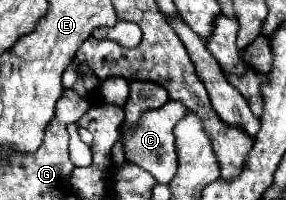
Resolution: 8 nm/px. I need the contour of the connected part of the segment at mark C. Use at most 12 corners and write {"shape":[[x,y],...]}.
{"shape":[[180,101],[144,111],[122,137],[126,161],[168,184]]}

